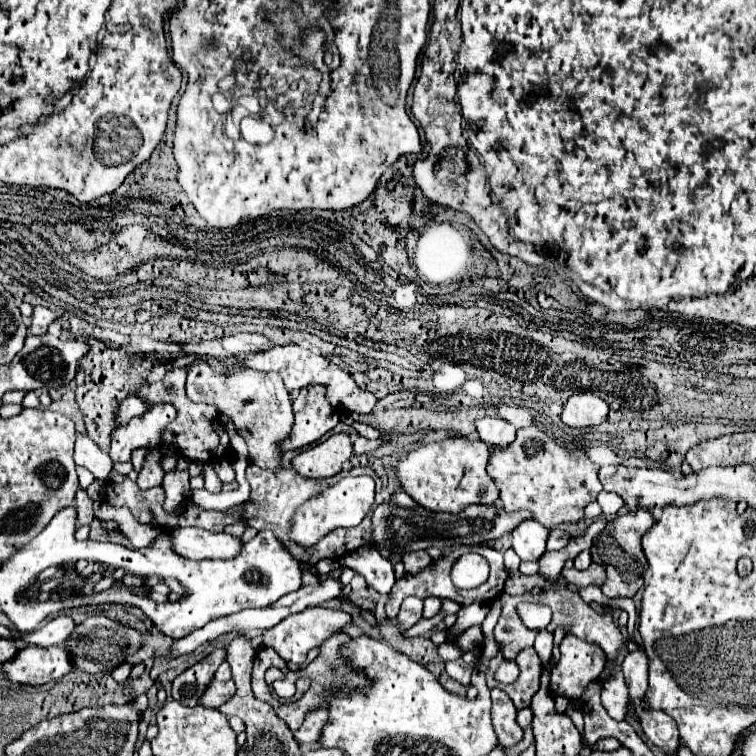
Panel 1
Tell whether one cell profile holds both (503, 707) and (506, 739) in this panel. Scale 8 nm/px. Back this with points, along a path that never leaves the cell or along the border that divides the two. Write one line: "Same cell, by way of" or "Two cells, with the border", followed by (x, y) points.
Same cell, by way of (498, 728)

